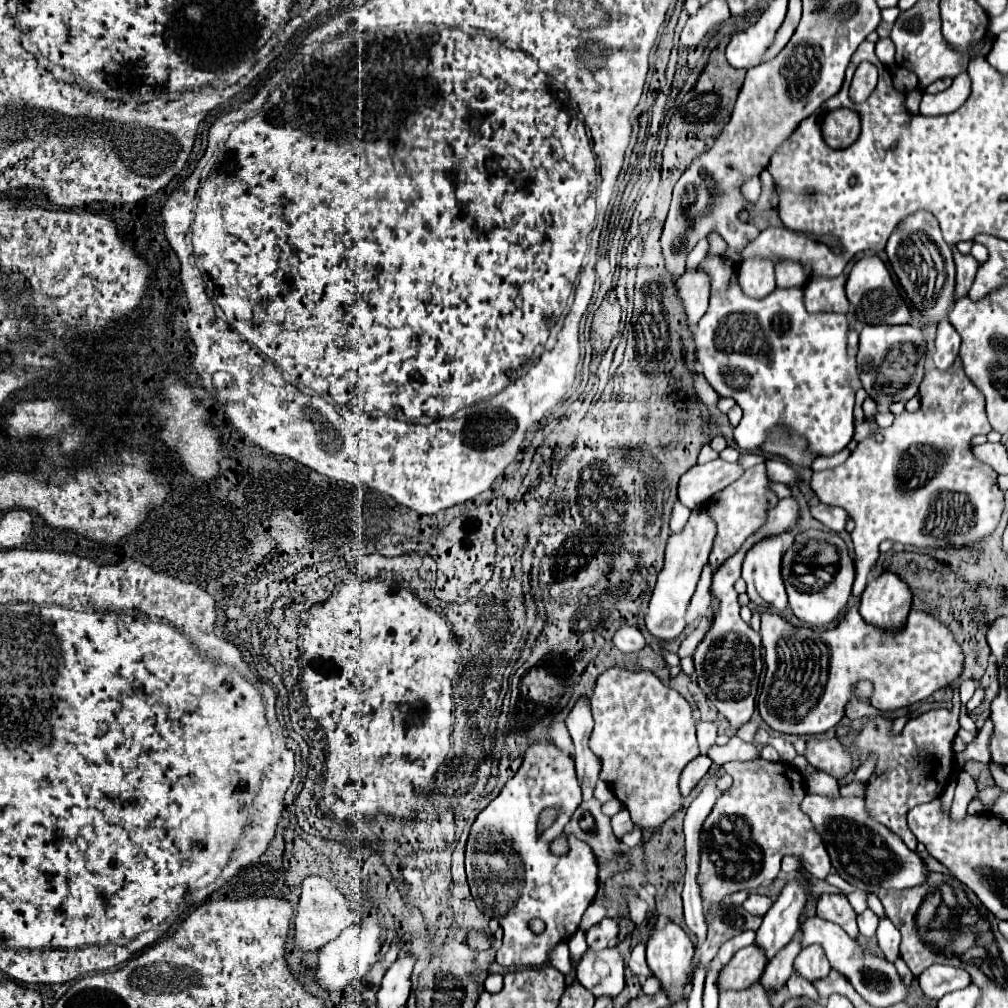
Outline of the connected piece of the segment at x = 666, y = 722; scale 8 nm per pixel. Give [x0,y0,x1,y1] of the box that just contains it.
[589,668,701,828]

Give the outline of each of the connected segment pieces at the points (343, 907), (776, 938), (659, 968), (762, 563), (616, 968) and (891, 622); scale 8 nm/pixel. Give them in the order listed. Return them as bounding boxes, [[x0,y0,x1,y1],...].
[[295,876,357,952],[755,878,807,960],[647,922,693,1004],[741,536,787,614],[577,946,625,998],[859,572,911,630]]

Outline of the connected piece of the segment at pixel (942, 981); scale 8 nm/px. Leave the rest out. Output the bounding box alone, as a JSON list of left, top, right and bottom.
[919,964,971,1000]

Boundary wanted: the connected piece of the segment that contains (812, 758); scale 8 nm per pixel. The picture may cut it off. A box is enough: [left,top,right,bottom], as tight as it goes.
[805,738,853,781]

